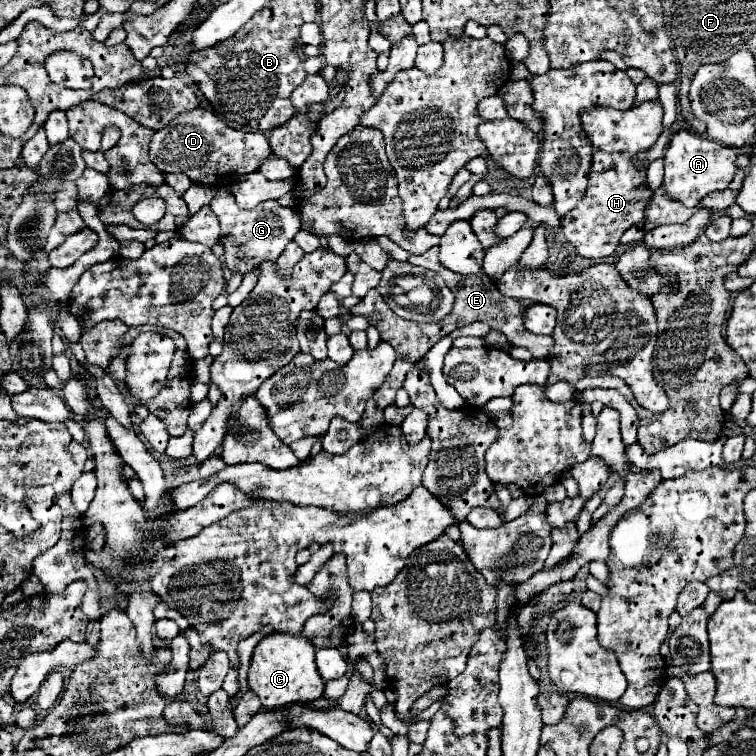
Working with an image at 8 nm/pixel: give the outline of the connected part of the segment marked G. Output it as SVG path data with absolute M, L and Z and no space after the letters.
M219 189L209 205L221 221L221 243L225 247L225 265L229 267L229 271L247 273L261 261L275 261L299 231L297 213L289 207L281 207L277 201L267 201L257 205L255 209L245 211L237 207L233 193Z

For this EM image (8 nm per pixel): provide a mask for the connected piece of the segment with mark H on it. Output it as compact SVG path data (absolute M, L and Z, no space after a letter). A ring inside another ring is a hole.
M647 101L639 107L627 109L627 111L617 111L617 109L607 109L607 107L595 107L593 111L583 115L583 125L585 125L585 133L589 135L589 139L593 141L593 167L589 171L589 187L585 197L577 203L575 209L571 209L563 219L561 219L561 227L563 227L563 235L565 239L575 247L575 251L583 257L589 259L603 259L609 257L617 251L619 245L619 237L633 227L635 223L641 223L645 217L645 207L651 203L653 199L653 189L645 183L647 175L645 169L639 163L639 155L645 153L649 147L655 145L655 141L659 139L663 125L663 109L659 105L659 101Z

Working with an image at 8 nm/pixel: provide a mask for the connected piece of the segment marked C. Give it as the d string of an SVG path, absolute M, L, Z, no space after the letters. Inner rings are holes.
M271 633L257 645L253 651L251 667L249 667L249 687L261 699L265 709L277 709L285 703L293 703L297 699L315 701L323 695L325 681L321 679L315 665L315 647L303 635L289 633Z

